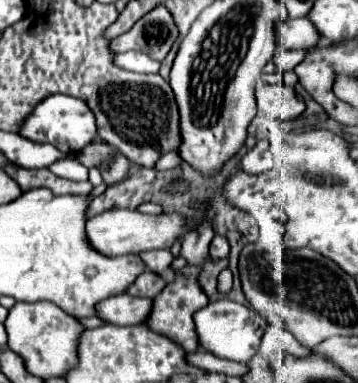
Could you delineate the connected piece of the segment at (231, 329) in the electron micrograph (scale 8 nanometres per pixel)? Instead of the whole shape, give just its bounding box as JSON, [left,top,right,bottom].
[193,300,267,362]

